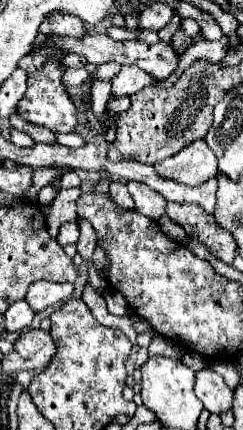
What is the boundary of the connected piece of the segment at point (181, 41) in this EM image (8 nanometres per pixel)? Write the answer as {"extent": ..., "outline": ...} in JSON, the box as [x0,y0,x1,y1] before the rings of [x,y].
{"extent":[172,29,190,53],"outline":[[[178,29],[178,31],[174,33],[174,37],[172,37],[172,47],[176,49],[176,53],[184,53],[184,49],[190,47],[190,37],[186,37],[186,35],[182,33],[182,29]]]}

